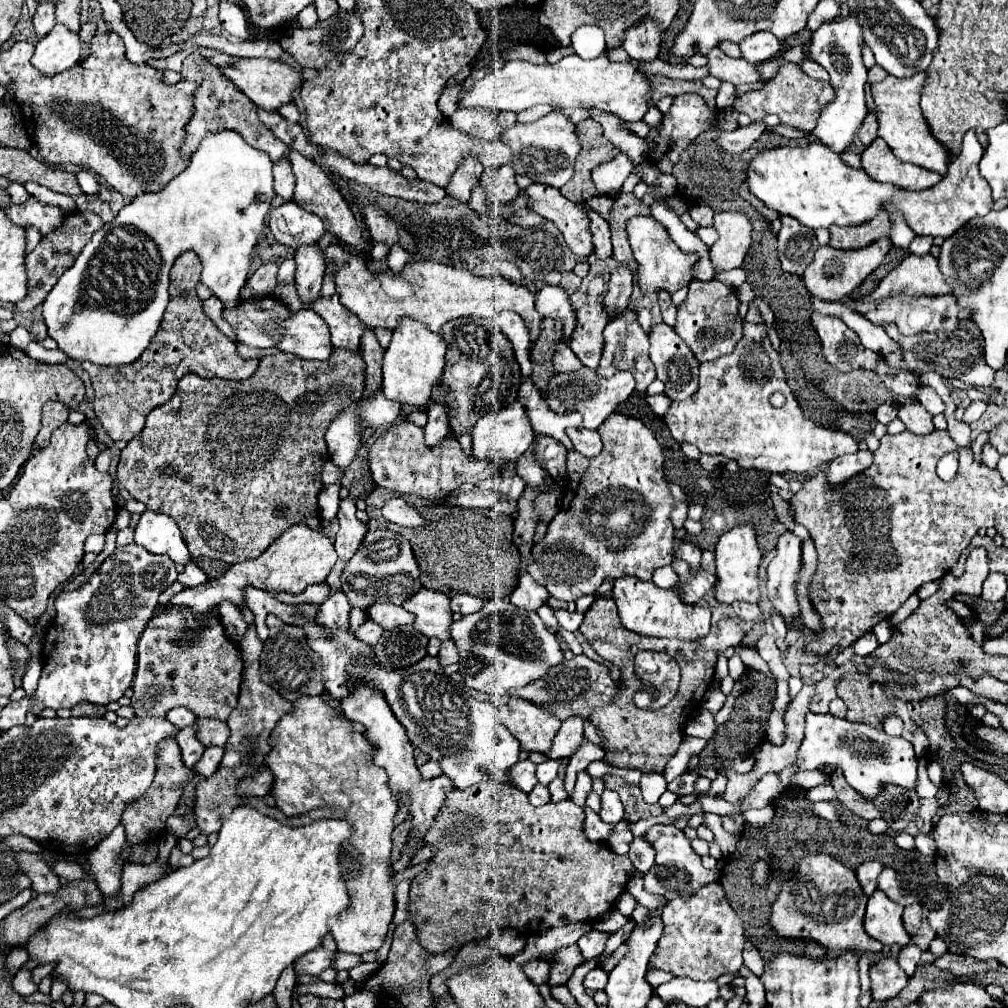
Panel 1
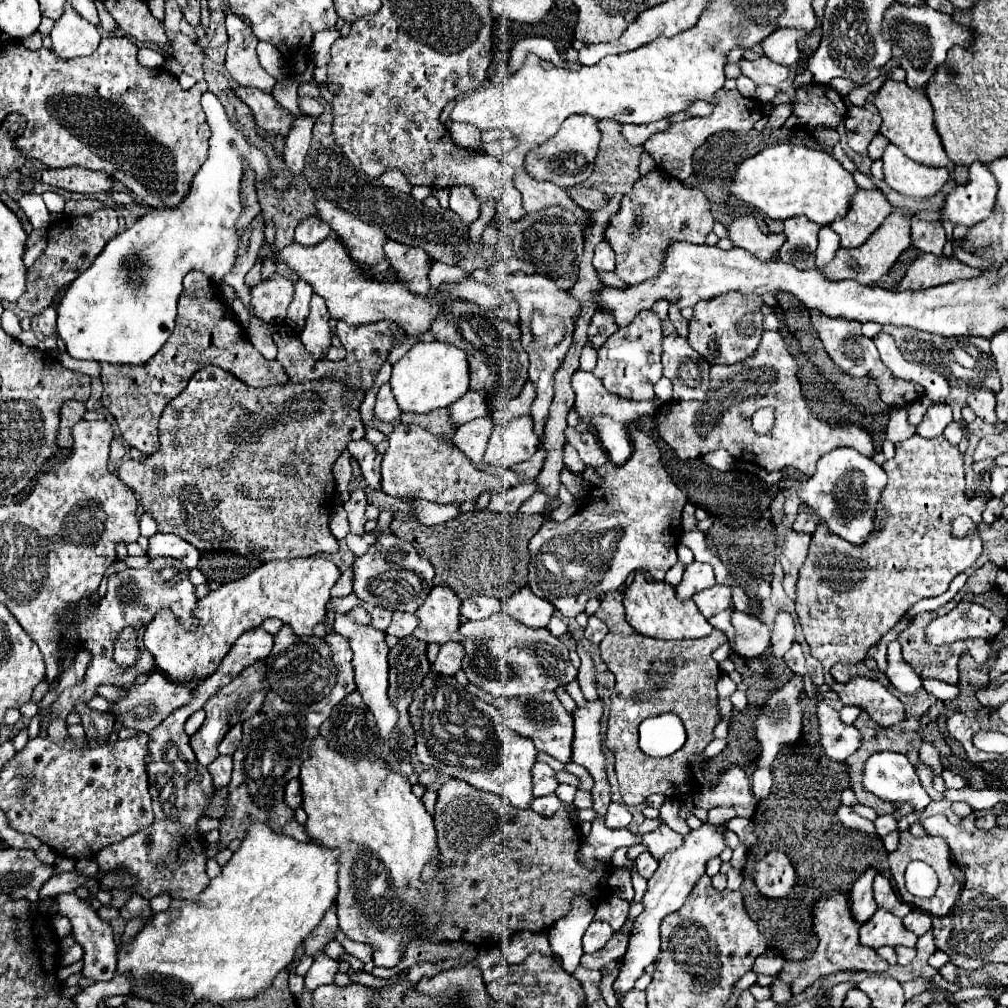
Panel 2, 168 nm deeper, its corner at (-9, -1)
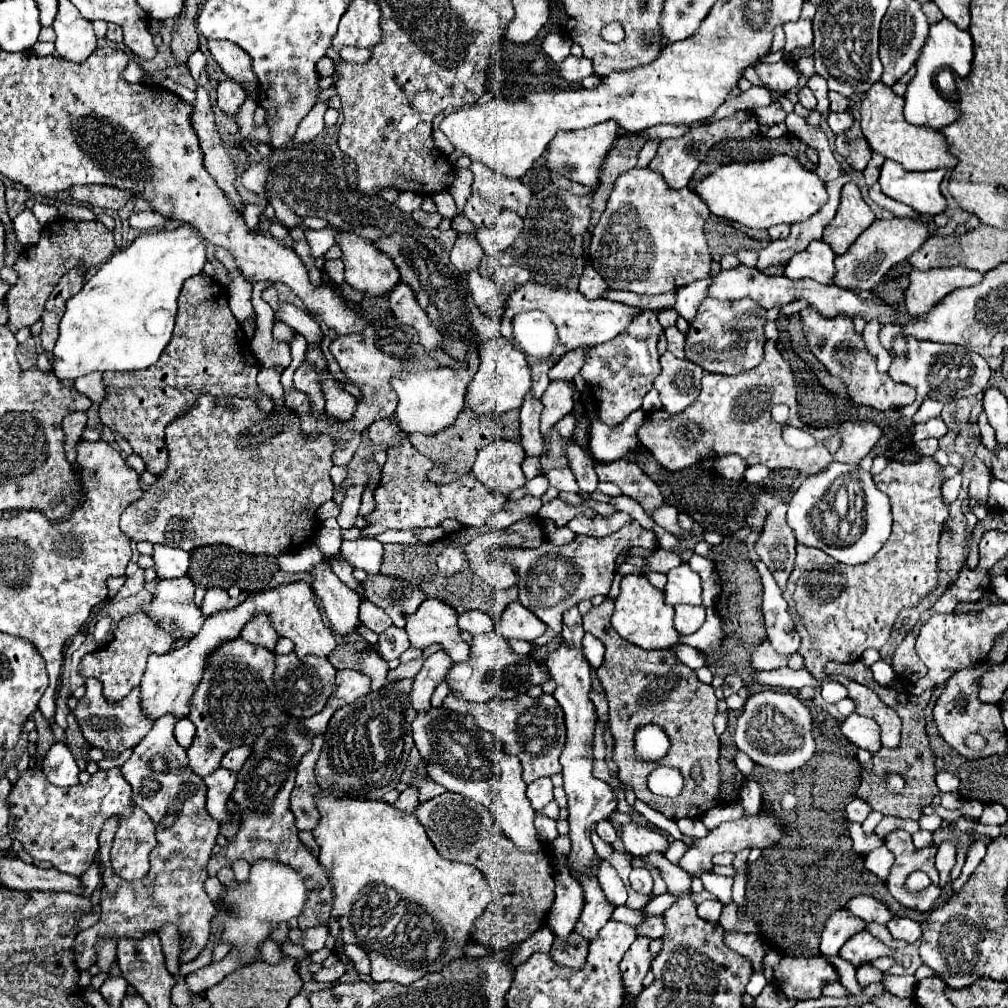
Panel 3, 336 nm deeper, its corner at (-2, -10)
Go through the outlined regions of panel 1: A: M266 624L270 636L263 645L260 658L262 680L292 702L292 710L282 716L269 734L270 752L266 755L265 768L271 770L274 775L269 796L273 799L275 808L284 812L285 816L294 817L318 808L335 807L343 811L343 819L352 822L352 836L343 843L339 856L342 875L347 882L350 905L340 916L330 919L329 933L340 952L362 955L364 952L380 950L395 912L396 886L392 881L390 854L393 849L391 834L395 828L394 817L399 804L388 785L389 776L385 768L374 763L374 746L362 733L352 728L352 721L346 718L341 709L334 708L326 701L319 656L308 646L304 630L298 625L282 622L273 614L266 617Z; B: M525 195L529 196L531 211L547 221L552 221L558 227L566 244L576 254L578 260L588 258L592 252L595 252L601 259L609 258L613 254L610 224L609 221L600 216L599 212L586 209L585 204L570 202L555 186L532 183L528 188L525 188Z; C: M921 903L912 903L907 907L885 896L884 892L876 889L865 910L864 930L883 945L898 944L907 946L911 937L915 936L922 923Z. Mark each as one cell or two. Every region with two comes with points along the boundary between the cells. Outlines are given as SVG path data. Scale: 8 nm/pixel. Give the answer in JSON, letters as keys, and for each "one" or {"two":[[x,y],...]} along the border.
{"A":{"two":[[324,693],[303,693],[292,702]]},"B":{"two":[[587,209],[586,214],[594,251]]},"C":{"two":[[903,907],[901,915],[903,928],[910,937]]}}

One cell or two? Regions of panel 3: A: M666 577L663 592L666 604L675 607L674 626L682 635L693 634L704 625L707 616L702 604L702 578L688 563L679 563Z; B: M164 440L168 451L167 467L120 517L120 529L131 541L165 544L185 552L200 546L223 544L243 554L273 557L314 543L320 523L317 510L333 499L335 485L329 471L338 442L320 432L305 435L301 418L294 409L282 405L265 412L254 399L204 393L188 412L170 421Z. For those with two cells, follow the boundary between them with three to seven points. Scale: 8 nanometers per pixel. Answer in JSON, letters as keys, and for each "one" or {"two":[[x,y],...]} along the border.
{"A":{"two":[[701,604],[678,603],[674,606]]},"B":"one"}

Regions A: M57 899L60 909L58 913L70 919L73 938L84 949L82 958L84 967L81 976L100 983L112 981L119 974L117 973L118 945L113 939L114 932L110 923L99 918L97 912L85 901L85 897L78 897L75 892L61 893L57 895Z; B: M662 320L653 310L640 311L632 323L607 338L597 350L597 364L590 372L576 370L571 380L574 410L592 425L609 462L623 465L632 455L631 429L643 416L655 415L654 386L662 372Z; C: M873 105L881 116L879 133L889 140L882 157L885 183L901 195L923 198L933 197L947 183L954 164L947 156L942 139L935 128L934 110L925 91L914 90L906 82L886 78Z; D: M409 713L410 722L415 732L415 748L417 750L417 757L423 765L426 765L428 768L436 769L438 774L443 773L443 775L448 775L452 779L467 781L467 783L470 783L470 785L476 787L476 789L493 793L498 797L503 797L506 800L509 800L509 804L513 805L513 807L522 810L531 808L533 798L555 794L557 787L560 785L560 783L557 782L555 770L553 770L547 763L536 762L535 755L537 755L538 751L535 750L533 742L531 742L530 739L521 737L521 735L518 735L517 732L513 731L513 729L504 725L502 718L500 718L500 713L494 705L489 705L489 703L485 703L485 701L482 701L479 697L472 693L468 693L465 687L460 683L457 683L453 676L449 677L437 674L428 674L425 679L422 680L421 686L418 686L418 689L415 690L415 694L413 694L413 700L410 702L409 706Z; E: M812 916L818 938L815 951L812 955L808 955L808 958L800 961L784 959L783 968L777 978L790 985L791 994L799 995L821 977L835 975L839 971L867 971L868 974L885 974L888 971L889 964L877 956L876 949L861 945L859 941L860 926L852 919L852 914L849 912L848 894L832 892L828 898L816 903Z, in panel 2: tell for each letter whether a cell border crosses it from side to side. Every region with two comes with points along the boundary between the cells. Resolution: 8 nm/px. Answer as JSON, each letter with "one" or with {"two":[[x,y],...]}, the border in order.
{"A":"one","B":{"two":[[589,372],[592,372],[614,395],[633,400],[654,399]]},"C":{"two":[[890,144],[895,144],[912,160],[928,166],[947,168],[950,171]]},"D":{"two":[[535,761],[531,770],[532,794],[534,797]]},"E":"one"}

